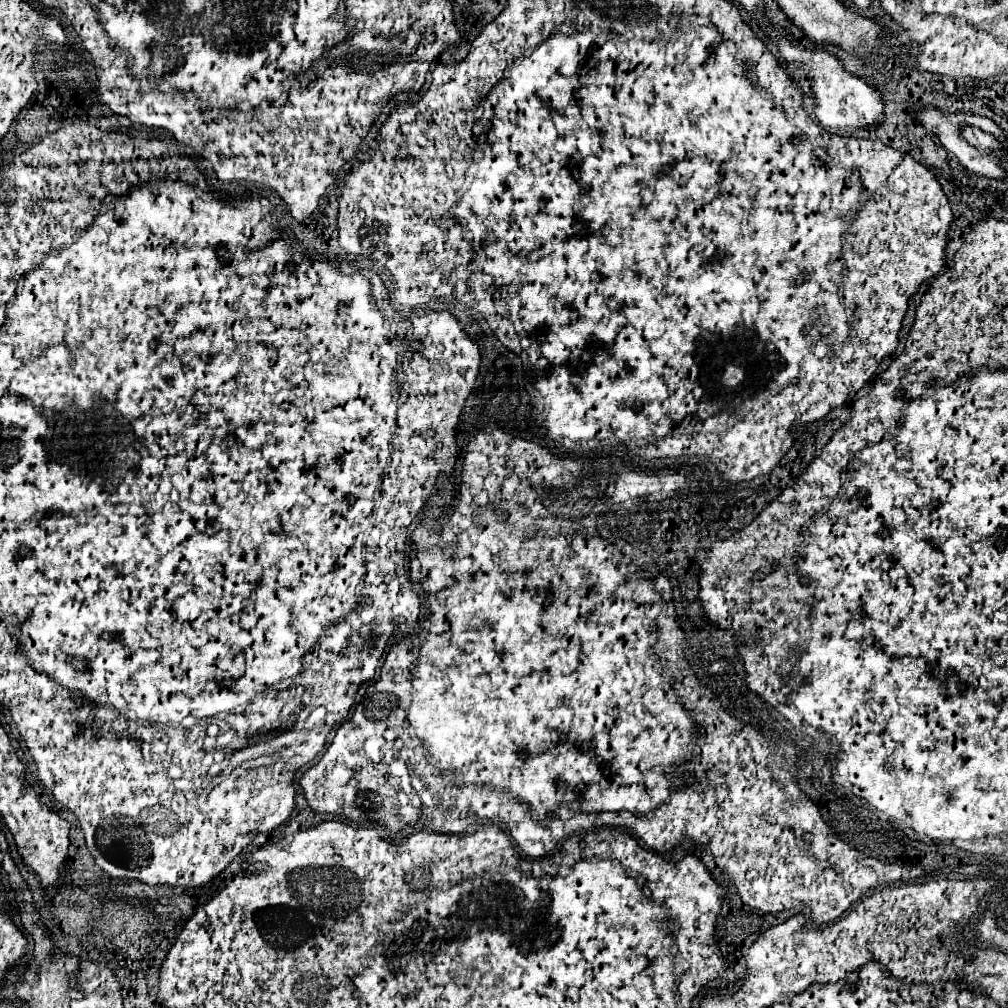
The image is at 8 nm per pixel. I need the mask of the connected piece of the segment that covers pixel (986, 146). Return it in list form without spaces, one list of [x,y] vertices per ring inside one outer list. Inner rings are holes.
[[[962,127],[962,135],[966,141],[970,141],[980,151],[990,151],[990,149],[1002,147],[990,133],[984,133],[984,131],[974,129],[974,127]]]

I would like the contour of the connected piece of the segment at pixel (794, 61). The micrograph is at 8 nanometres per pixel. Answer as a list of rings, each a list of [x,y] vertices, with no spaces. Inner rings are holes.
[[[778,37],[778,51],[788,63],[788,67],[804,71],[806,73],[806,85],[810,89],[810,95],[814,97],[814,115],[824,127],[834,127],[836,131],[858,131],[858,129],[872,129],[882,123],[884,117],[884,103],[880,93],[870,87],[862,77],[852,75],[844,69],[842,61],[828,55],[826,51],[818,53],[806,53],[804,47],[794,47],[784,37]]]

